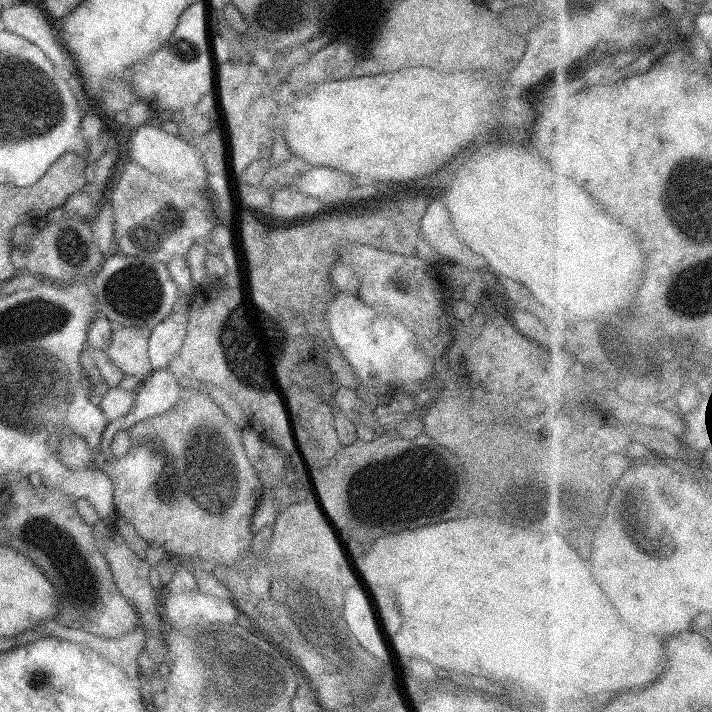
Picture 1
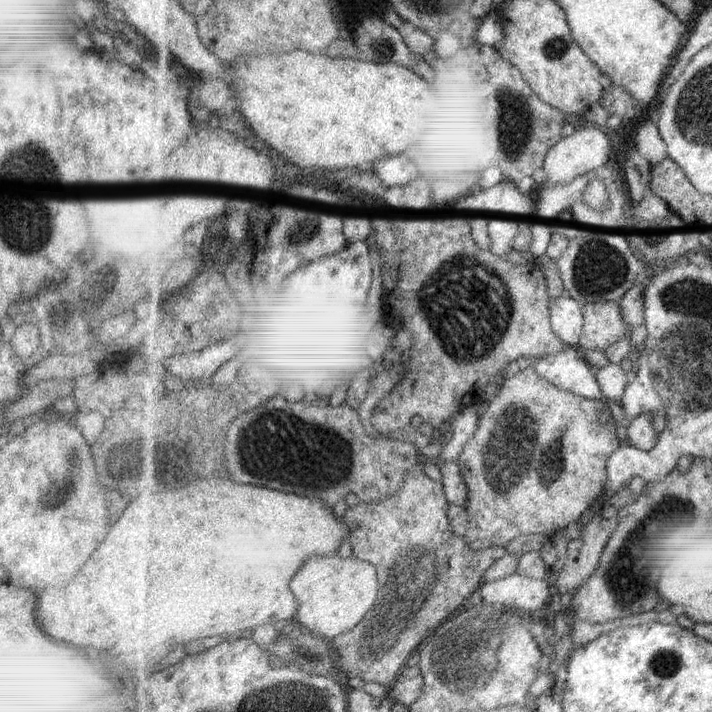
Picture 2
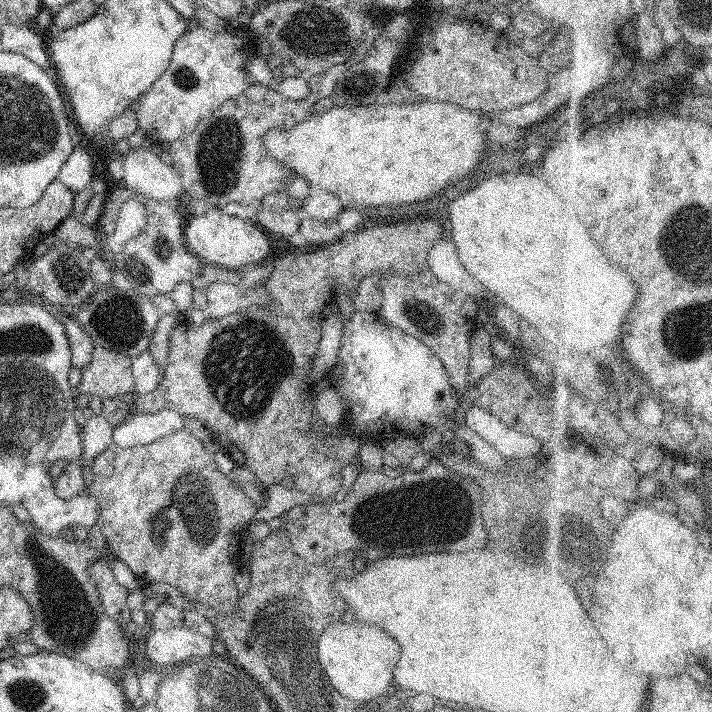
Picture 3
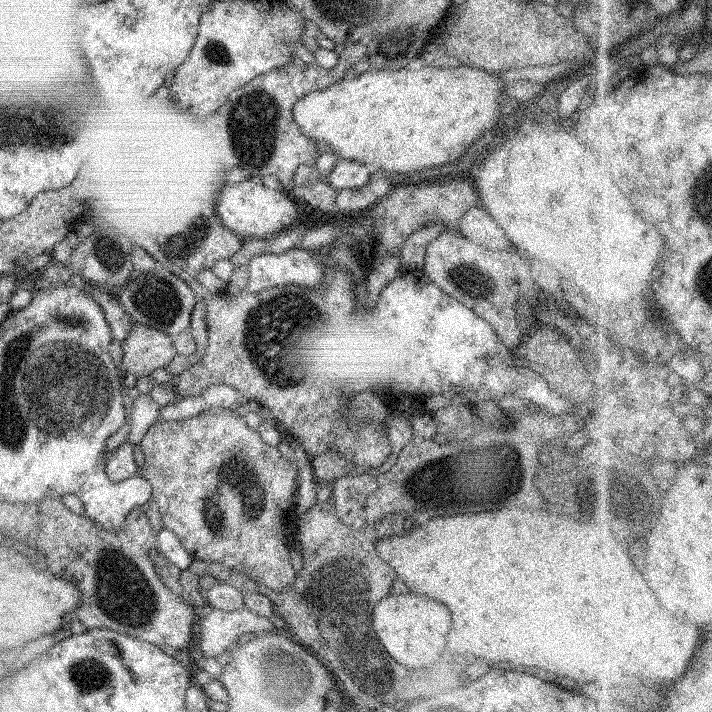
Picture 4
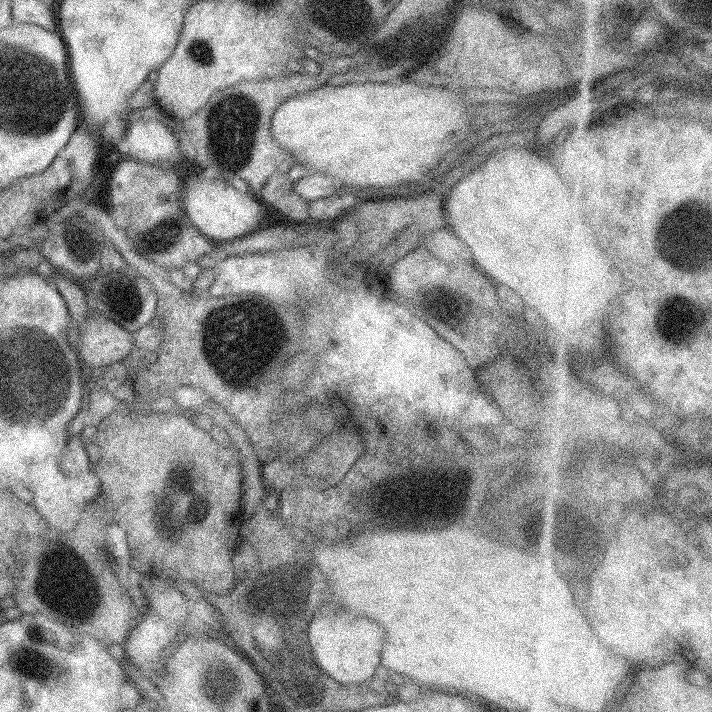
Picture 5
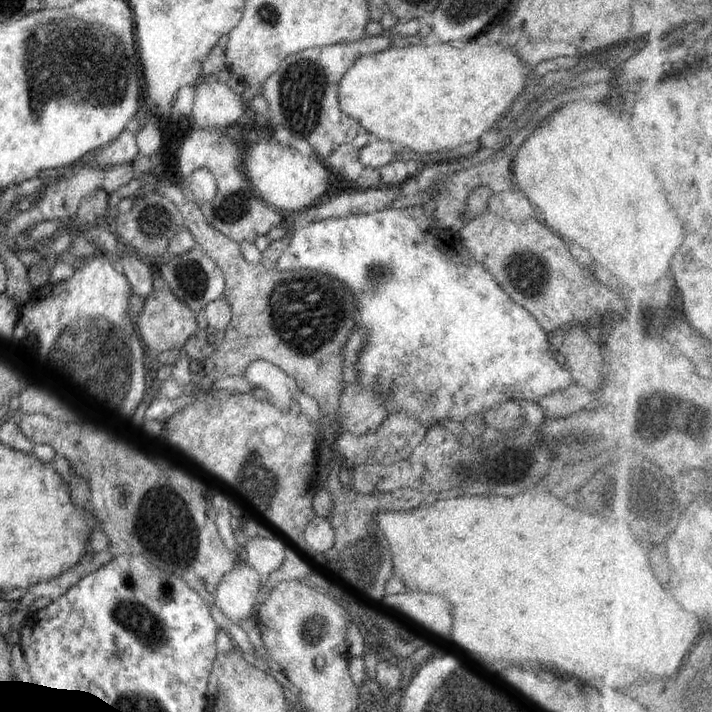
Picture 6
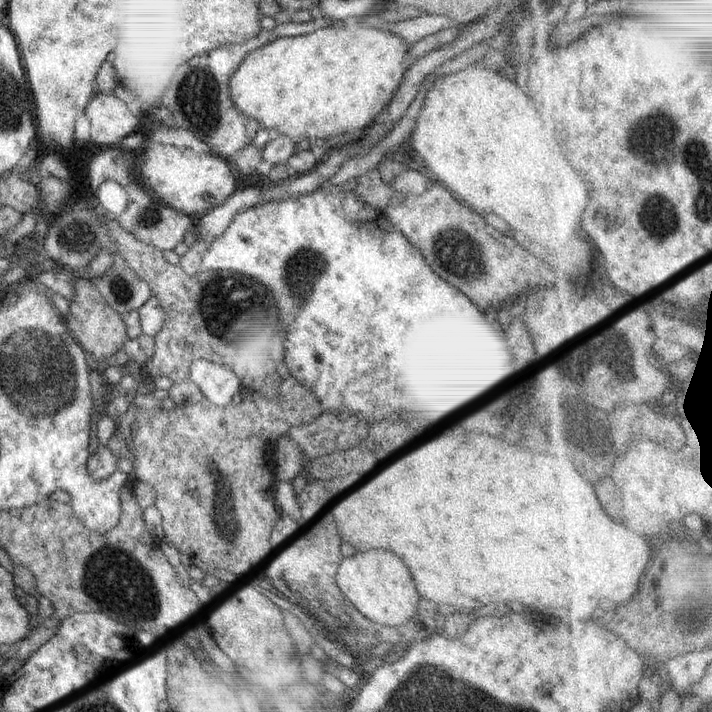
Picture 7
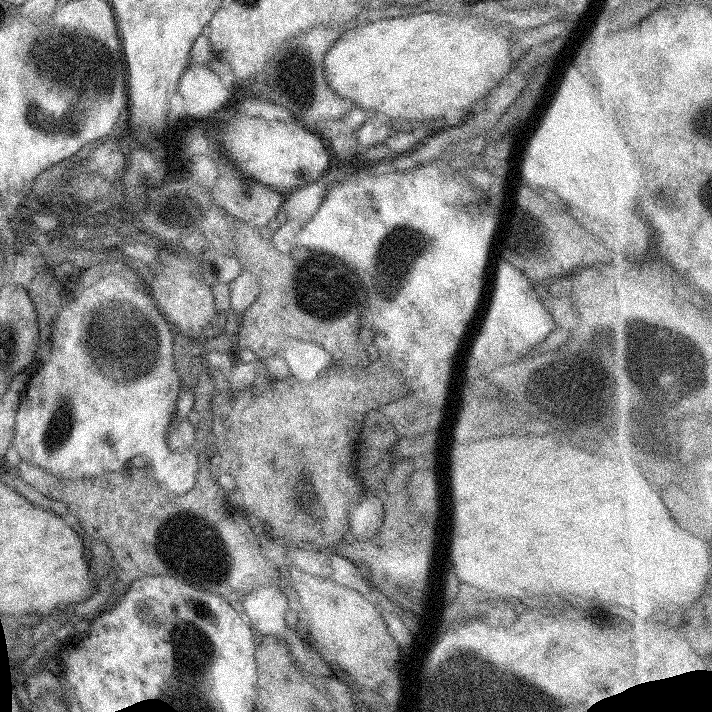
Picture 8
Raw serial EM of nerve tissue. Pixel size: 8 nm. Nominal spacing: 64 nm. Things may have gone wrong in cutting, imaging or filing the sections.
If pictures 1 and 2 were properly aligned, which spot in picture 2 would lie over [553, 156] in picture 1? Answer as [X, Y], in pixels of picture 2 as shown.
[166, 145]

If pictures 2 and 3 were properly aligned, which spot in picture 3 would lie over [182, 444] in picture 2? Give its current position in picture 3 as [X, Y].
[522, 518]

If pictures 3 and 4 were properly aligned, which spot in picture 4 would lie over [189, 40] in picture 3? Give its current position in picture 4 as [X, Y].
[215, 14]

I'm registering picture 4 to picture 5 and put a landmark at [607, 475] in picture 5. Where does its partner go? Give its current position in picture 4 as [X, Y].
[657, 440]

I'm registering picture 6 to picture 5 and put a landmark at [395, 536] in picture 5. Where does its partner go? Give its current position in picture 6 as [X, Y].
[467, 508]

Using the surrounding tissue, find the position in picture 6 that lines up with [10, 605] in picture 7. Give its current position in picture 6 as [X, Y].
[63, 534]

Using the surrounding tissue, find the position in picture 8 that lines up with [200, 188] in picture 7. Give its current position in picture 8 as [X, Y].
[293, 164]

